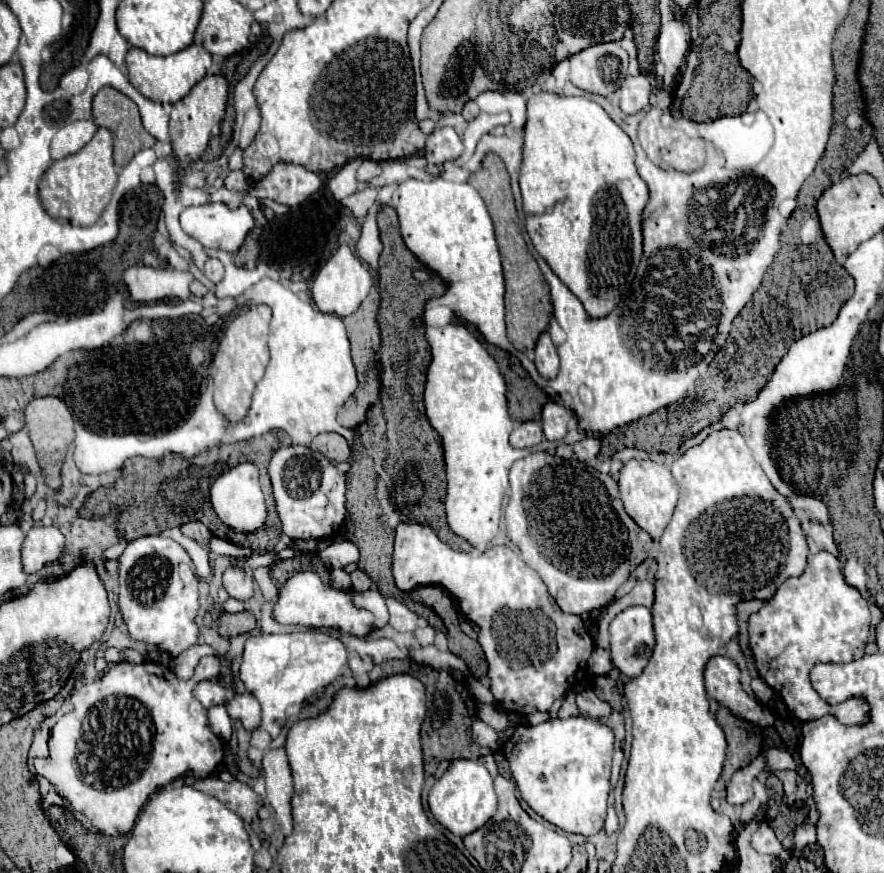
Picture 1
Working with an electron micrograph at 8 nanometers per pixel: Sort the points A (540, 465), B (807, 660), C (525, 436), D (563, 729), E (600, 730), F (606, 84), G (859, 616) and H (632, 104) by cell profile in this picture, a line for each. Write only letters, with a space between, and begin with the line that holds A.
A
B G
C
D E
F
H

